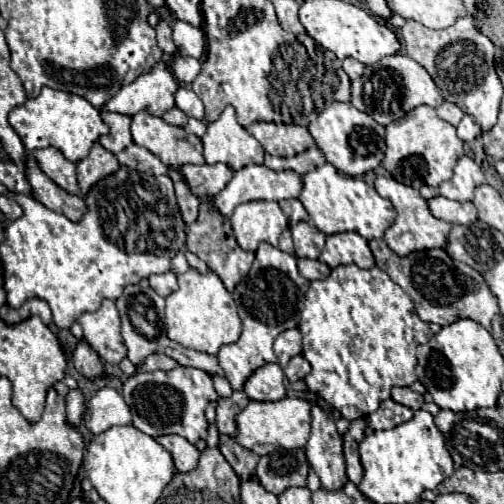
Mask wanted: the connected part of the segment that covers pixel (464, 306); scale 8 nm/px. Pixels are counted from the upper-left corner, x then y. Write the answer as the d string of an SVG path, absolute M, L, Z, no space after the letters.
M371 239L369 247L377 267L387 271L387 275L411 297L411 301L415 303L417 315L425 323L437 323L445 327L455 323L457 319L473 319L481 323L485 329L491 327L491 319L499 311L497 299L495 295L491 295L481 273L477 273L473 267L453 261L443 249L411 253L409 257L401 259L387 247L383 239Z

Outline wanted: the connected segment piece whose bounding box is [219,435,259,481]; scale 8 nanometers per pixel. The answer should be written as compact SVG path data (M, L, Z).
M221 435L221 439L219 439L219 451L229 461L229 465L233 467L233 471L239 475L241 481L247 481L247 479L255 477L259 455L255 455L253 451L247 451L245 447L239 447L227 435Z

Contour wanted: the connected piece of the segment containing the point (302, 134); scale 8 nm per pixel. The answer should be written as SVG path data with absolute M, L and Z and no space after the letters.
M253 123L247 131L261 143L265 153L275 157L295 157L315 145L309 131L299 125Z

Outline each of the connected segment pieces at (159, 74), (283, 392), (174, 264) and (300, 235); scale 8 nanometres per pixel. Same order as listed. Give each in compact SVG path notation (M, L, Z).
M157 63L149 73L141 75L135 83L125 85L113 99L103 105L103 111L113 111L121 115L137 115L139 111L149 111L155 117L161 117L169 111L175 101L177 81L171 75L165 63Z
M269 363L259 367L245 383L245 395L251 401L281 401L287 397L287 389L283 385L283 369L281 365Z
M181 249L181 251L173 257L173 261L171 261L171 271L177 273L177 275L189 271L189 263L187 263L187 259L185 259L185 249Z
M299 221L293 231L293 243L295 243L295 257L305 259L317 259L321 255L321 249L325 247L325 235L307 225L305 221Z

